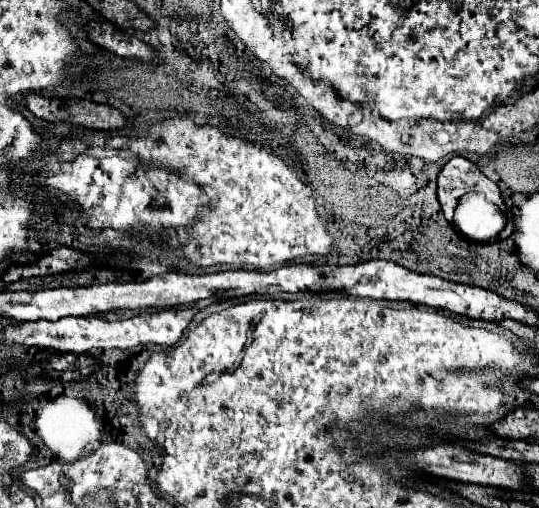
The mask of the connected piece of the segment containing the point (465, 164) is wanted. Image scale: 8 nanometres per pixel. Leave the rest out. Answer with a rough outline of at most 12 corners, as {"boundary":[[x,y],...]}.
{"boundary":[[455,156],[437,174],[437,198],[449,222],[465,192],[505,208],[497,184]]}

